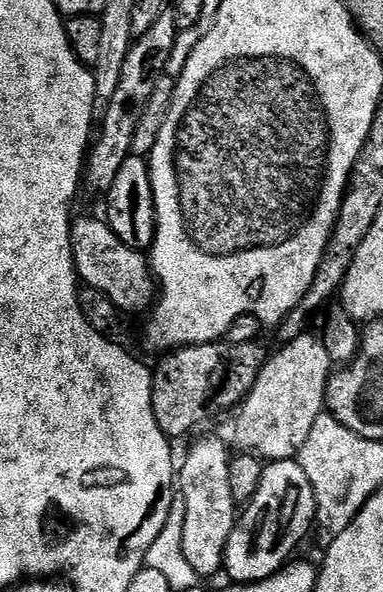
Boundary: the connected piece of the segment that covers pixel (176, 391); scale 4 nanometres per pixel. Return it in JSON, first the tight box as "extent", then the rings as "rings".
{"extent":[151,340,267,440],"rings":[[[206,340],[197,346],[178,346],[168,351],[162,357],[165,359],[151,370],[151,408],[155,412],[155,424],[159,424],[170,440],[177,440],[191,433],[200,422],[207,421],[209,414],[240,407],[267,361],[267,353],[260,344],[257,340],[247,344]]]}

